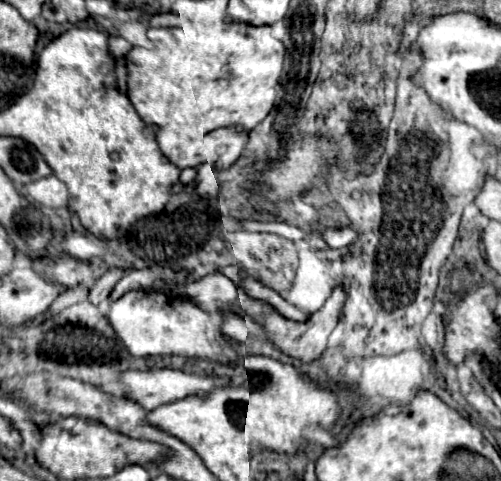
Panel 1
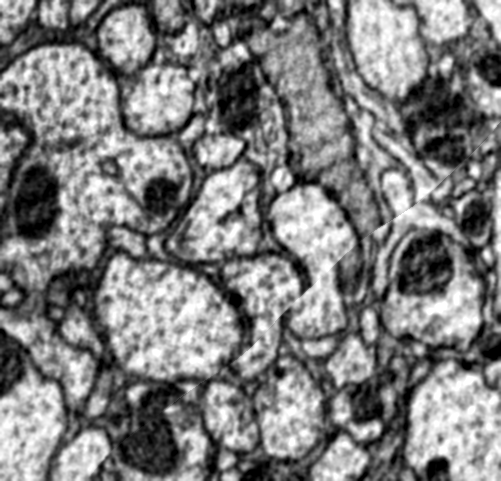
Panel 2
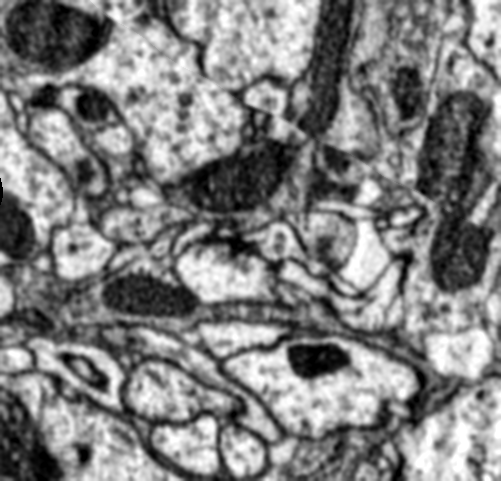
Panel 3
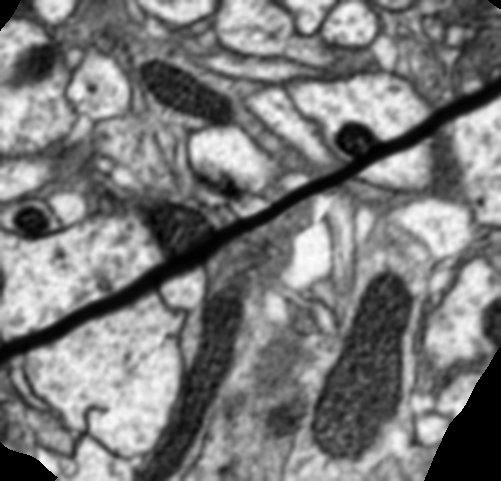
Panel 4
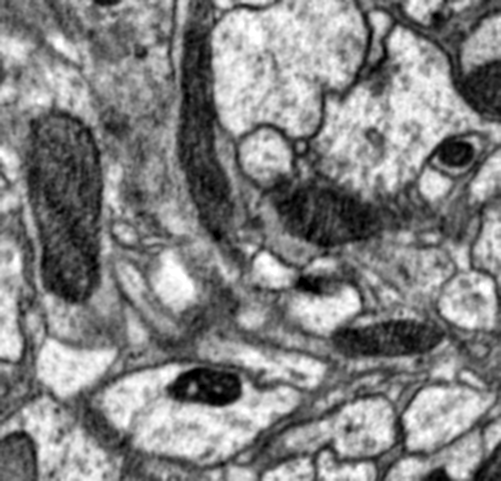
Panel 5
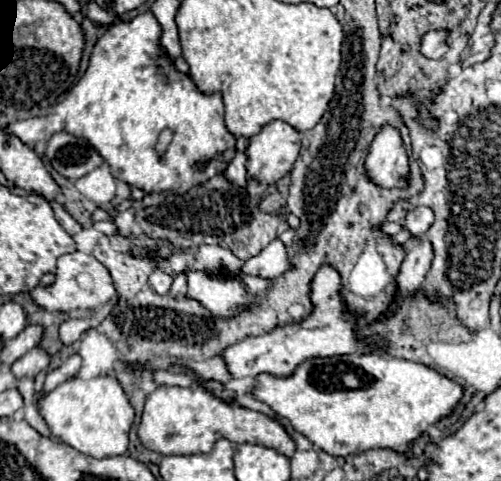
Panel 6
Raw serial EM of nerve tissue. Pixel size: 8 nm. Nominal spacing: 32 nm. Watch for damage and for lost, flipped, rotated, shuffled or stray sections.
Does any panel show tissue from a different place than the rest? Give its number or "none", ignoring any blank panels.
2

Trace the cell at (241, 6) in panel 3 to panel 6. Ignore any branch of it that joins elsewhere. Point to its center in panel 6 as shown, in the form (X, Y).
(273, 61)

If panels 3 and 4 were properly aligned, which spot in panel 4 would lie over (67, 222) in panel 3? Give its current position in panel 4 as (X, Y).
(74, 108)

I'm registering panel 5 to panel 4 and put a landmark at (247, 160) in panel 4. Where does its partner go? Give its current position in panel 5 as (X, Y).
(303, 316)

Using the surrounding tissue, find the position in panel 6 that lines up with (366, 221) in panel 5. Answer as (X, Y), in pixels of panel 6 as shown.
(177, 216)

